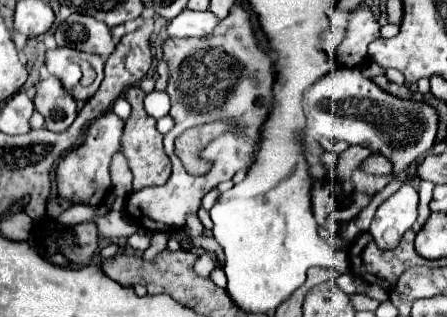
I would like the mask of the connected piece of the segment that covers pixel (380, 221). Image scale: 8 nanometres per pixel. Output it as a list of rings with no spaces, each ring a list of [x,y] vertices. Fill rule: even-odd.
[[[404,183],[398,193],[386,199],[370,225],[370,235],[382,249],[398,247],[402,235],[414,225],[418,217],[418,193],[410,183]]]

